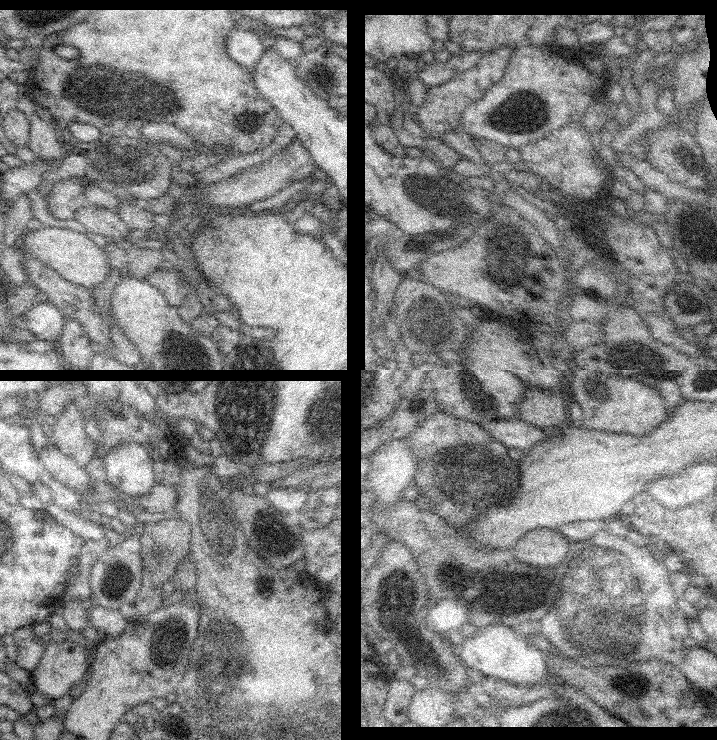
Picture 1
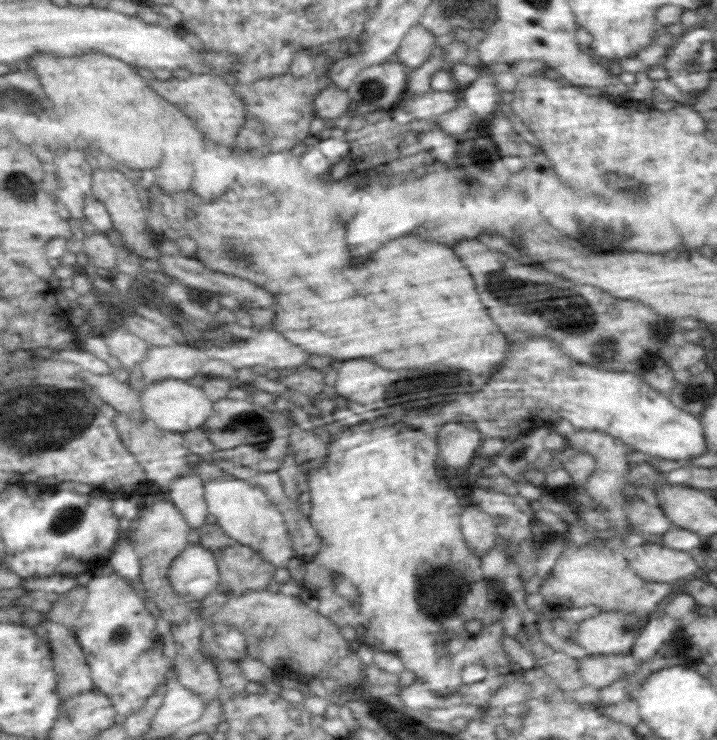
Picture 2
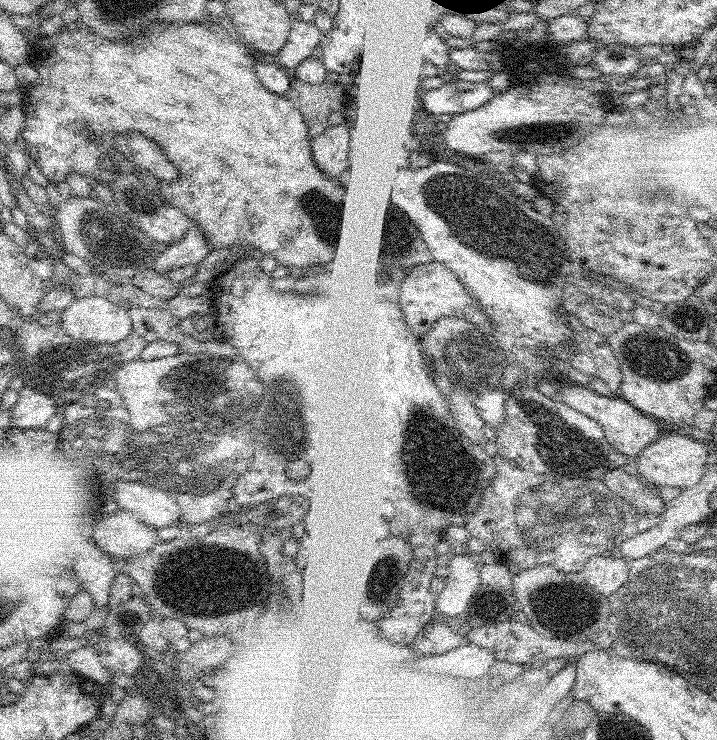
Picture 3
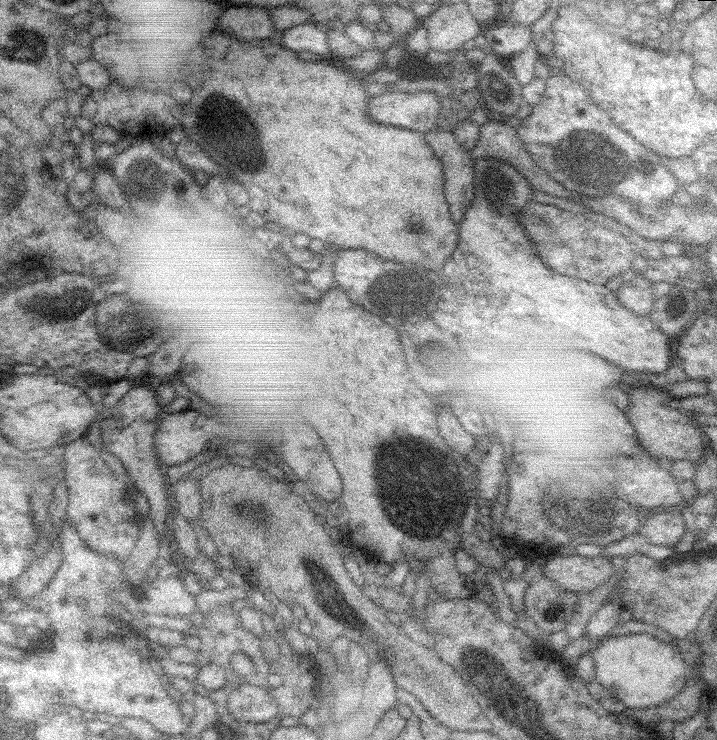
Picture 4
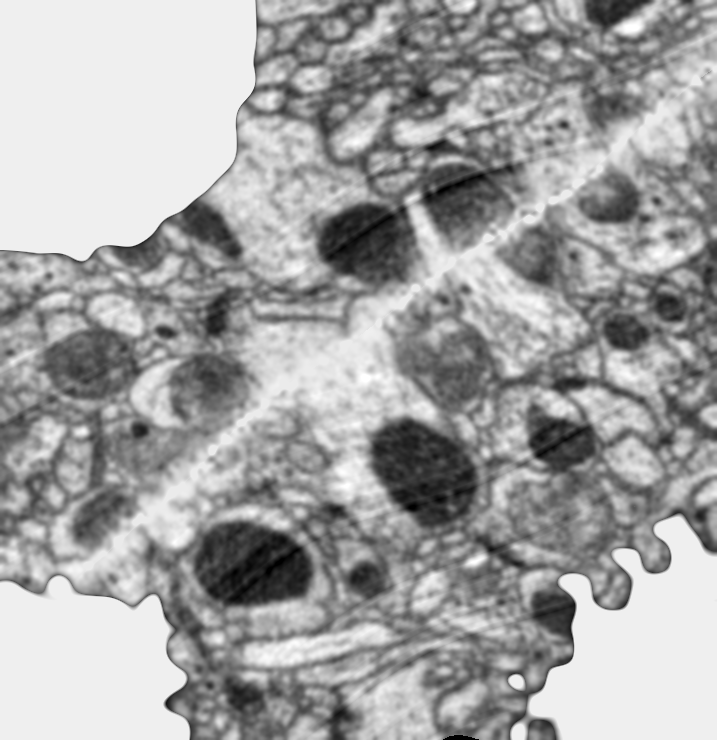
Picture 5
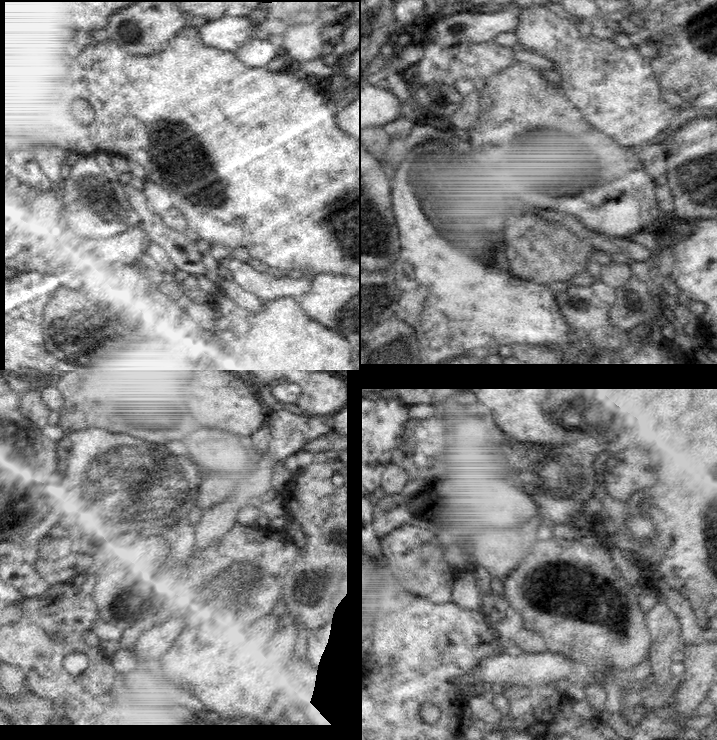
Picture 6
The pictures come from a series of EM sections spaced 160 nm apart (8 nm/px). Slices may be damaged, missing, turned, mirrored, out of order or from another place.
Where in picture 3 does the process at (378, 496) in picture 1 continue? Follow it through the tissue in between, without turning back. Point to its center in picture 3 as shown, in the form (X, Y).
(463, 571)

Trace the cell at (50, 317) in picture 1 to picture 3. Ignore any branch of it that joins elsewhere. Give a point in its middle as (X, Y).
(35, 409)

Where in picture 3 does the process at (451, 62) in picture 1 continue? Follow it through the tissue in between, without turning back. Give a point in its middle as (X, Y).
(459, 96)

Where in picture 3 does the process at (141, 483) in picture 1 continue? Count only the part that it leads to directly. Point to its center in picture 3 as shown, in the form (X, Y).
(154, 507)

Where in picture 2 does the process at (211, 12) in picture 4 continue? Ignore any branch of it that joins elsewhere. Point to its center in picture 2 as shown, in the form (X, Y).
(176, 176)

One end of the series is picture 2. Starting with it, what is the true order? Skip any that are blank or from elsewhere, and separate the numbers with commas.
2, 4, 6, 5, 3, 1

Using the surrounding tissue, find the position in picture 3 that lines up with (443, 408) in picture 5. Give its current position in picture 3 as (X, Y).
(455, 418)

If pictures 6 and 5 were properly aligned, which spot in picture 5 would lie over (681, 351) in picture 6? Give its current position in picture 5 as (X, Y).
(715, 366)

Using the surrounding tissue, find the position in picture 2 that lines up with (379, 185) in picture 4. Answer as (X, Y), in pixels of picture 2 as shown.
(399, 290)

